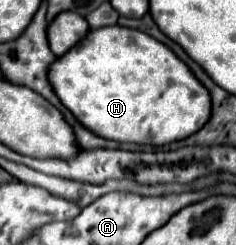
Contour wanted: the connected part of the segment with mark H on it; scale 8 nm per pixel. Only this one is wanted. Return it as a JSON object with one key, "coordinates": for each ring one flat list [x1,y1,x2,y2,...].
{"coordinates":[[121,25,89,29,73,51,49,67,49,83,83,127,119,143,167,145,199,131,211,115,209,93,175,53,151,35]]}

